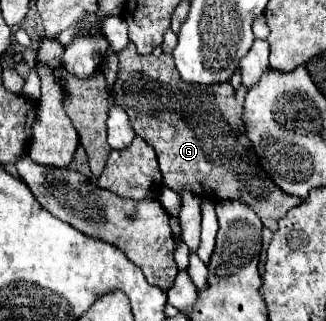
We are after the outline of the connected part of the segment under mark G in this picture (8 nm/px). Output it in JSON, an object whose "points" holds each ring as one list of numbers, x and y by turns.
{"points":[[128,43,118,53,118,61,120,69,112,87,106,85,106,77,100,69,88,79,74,77,64,67,54,69,54,77,60,81,64,93,64,111,80,135,94,177,102,173,110,153,106,141,110,105,120,105,128,113,136,135,154,147,164,185,176,193,188,189,210,201,242,201,250,205,272,231,278,229,278,219,282,219,282,215,302,203,300,197,284,193,274,181,270,181,270,175,262,169,258,155,246,137,242,111,248,89,244,85,186,85,174,69,172,55,140,55,134,43]]}

